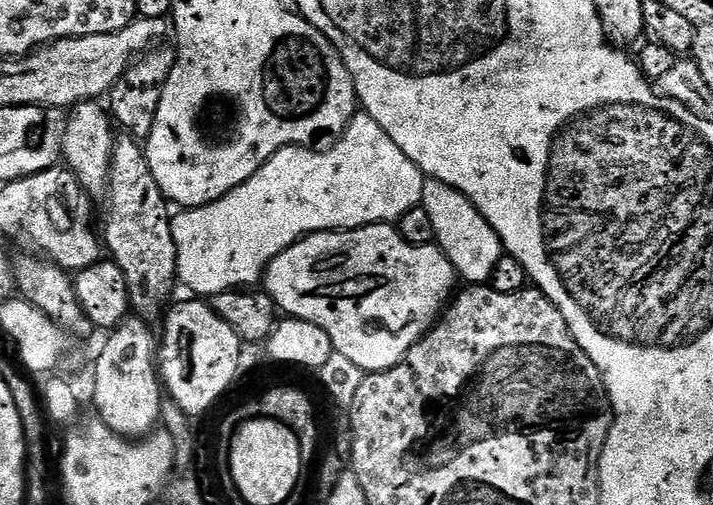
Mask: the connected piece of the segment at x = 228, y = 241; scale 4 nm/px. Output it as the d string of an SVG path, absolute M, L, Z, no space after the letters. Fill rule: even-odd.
M357 111L332 148L313 150L312 148L293 146L278 150L249 180L242 182L242 186L227 192L221 200L216 200L213 204L207 204L201 208L186 208L177 211L172 217L172 233L176 247L176 274L179 283L185 284L192 291L189 293L200 298L211 298L220 292L230 292L243 289L245 286L259 285L270 261L303 236L310 236L314 232L338 232L349 228L365 228L368 224L392 224L400 221L402 214L406 214L406 210L417 207L423 201L425 183L424 173L418 166L414 166L414 162L410 162L410 158L406 158L406 154L402 154L402 150L398 150L398 146L394 146L394 138L390 138L390 134L386 134L386 130L382 130L382 126L378 126L378 122L374 122L374 118L370 118L368 112Z

